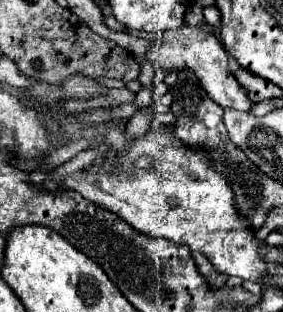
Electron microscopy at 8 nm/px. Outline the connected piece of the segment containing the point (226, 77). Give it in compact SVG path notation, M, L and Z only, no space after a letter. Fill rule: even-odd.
M181 27L175 31L167 31L161 35L159 41L153 43L153 49L147 53L147 57L153 61L155 69L167 73L167 71L179 71L179 69L191 69L199 77L203 89L207 95L223 109L237 109L237 111L251 111L255 103L251 103L247 89L239 87L237 79L229 71L229 57L223 49L223 45L217 41L213 33L205 33L191 27Z

